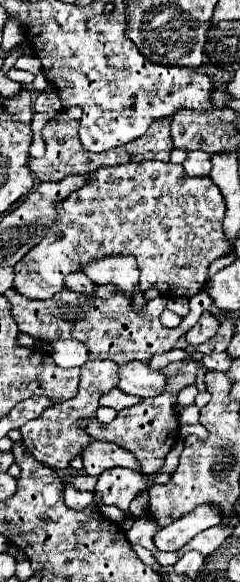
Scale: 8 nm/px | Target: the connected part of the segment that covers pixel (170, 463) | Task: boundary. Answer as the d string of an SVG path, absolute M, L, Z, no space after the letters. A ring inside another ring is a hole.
M179 440L179 442L173 446L173 450L171 450L171 452L167 454L167 458L165 458L165 466L163 466L157 474L161 474L161 472L171 472L171 474L173 474L173 470L177 468L177 462L179 462L181 452L183 452L183 440Z

